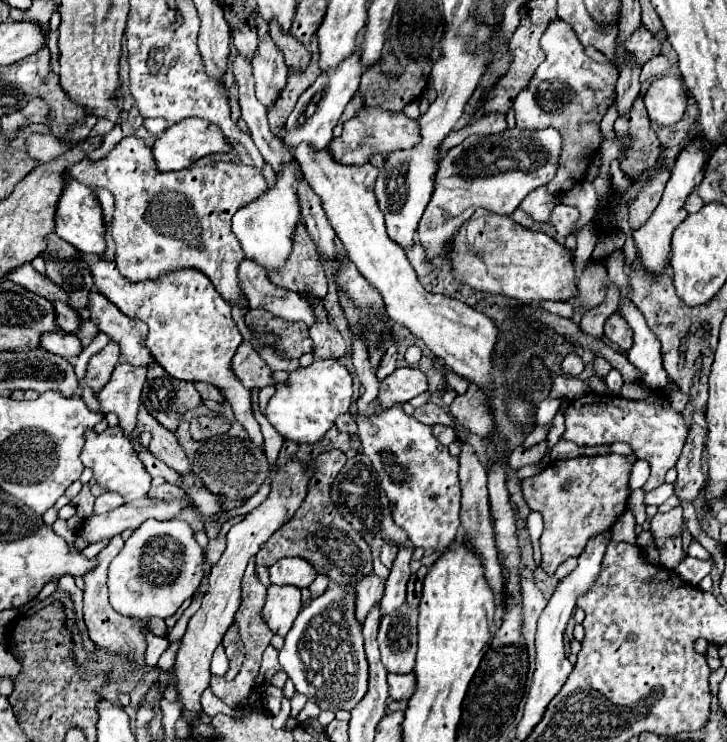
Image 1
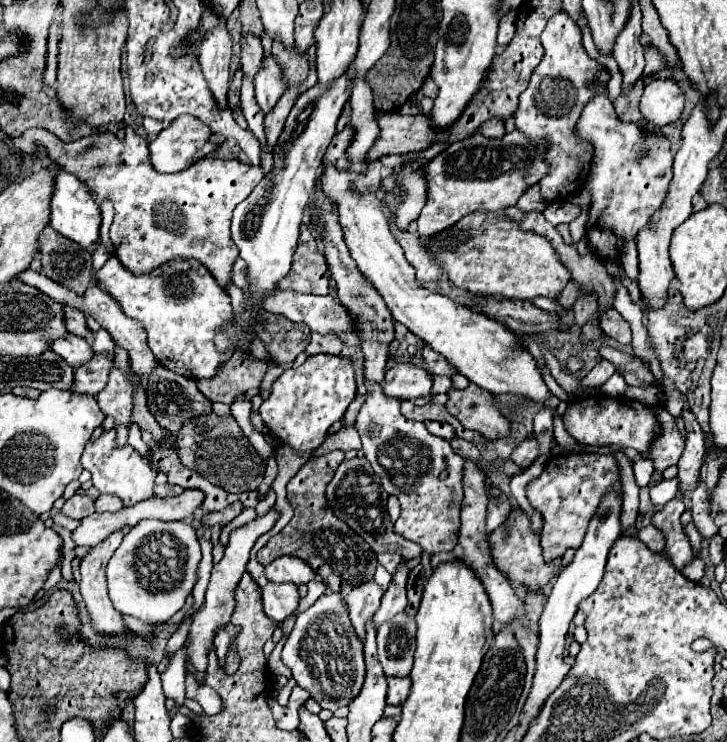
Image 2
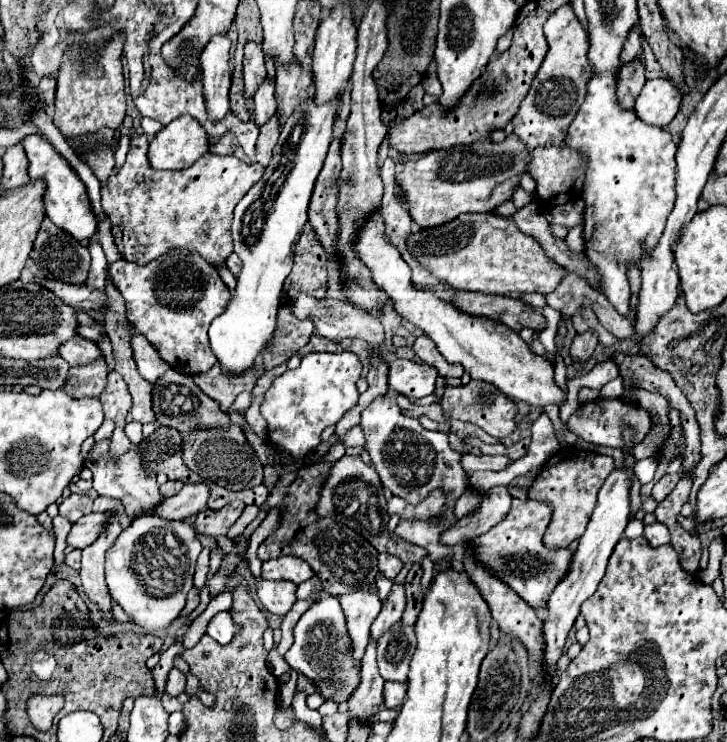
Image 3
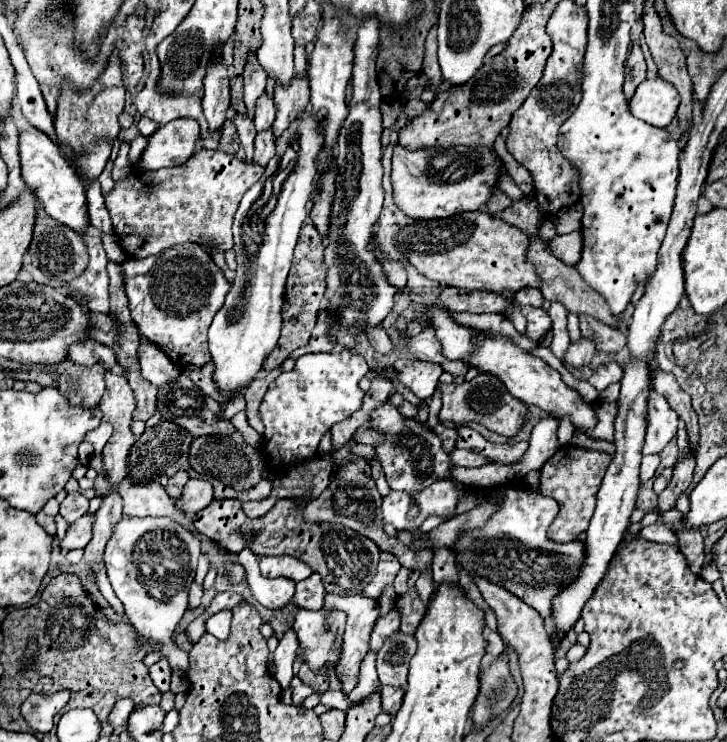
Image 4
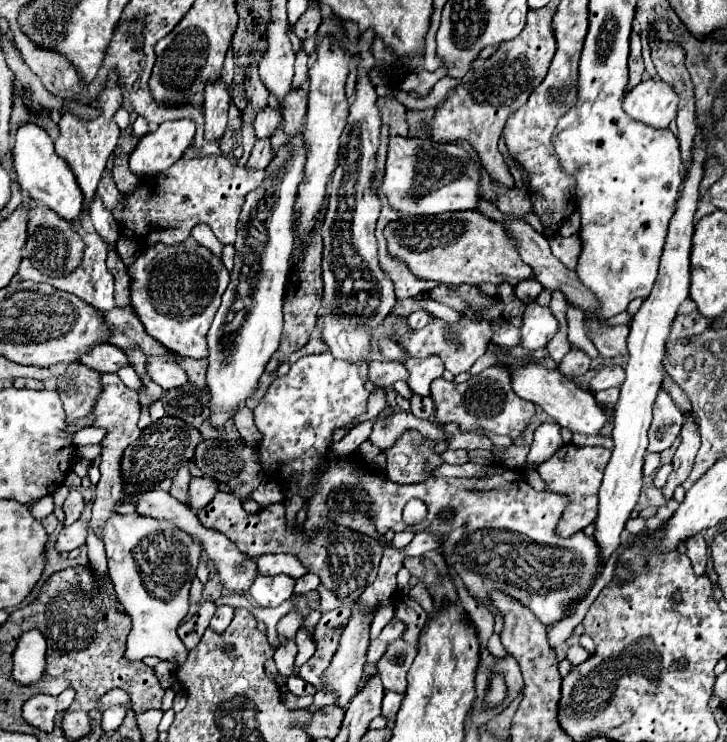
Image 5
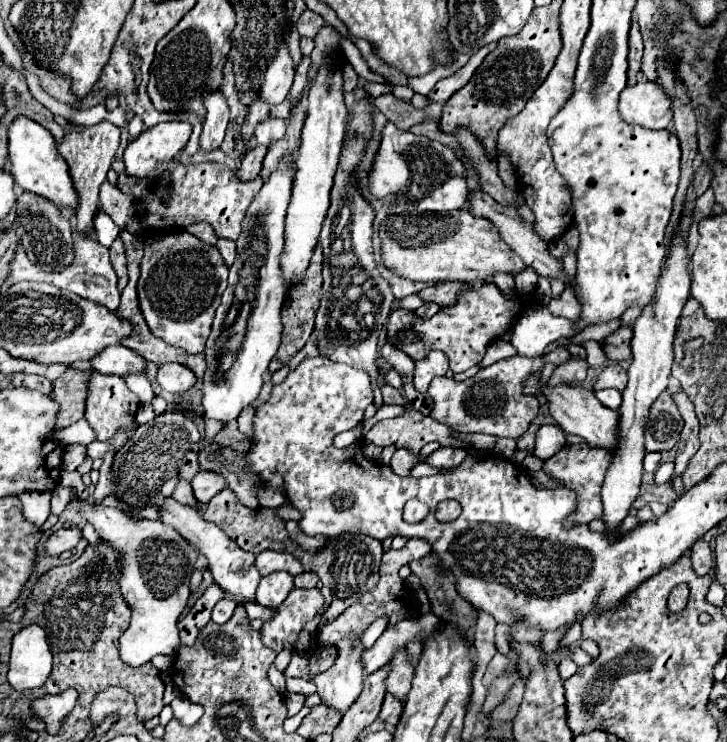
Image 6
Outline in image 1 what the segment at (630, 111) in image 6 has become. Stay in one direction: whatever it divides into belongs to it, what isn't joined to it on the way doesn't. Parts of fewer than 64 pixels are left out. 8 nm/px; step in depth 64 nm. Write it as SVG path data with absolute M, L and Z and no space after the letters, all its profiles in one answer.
M668 74L654 80L644 96L648 118L660 126L674 126L686 110L688 94L680 76Z

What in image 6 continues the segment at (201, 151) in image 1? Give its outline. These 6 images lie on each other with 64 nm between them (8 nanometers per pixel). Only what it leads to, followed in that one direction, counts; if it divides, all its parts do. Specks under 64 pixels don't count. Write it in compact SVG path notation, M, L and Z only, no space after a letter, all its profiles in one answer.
M164 122L144 130L124 152L126 174L152 180L158 178L186 146L190 134L192 124L188 122Z

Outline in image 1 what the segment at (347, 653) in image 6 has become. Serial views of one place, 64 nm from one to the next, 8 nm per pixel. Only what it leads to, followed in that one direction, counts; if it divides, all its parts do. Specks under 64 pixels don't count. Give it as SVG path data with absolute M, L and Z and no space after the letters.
M376 572L364 576L362 582L356 584L356 618L364 620L368 610L376 602L380 602L382 594L384 594L384 580Z

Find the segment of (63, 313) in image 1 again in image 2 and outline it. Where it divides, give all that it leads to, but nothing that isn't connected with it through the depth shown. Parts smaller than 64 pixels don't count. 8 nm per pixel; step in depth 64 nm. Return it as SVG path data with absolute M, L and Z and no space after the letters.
M64 306L64 326L70 334L76 334L76 336L82 336L86 338L88 336L88 328L86 328L86 320L84 320L84 314L72 306Z

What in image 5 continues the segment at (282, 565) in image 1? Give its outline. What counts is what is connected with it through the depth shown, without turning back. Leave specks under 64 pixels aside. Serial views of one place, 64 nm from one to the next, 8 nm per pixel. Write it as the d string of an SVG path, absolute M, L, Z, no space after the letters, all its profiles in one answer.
M266 554L258 558L258 572L264 576L276 576L286 574L290 578L302 578L308 574L308 570L302 566L302 562L292 554Z

